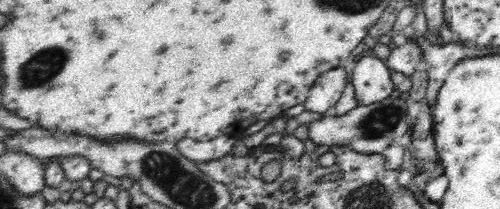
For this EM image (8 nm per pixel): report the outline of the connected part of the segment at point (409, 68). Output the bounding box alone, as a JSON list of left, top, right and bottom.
[386,37,426,77]

